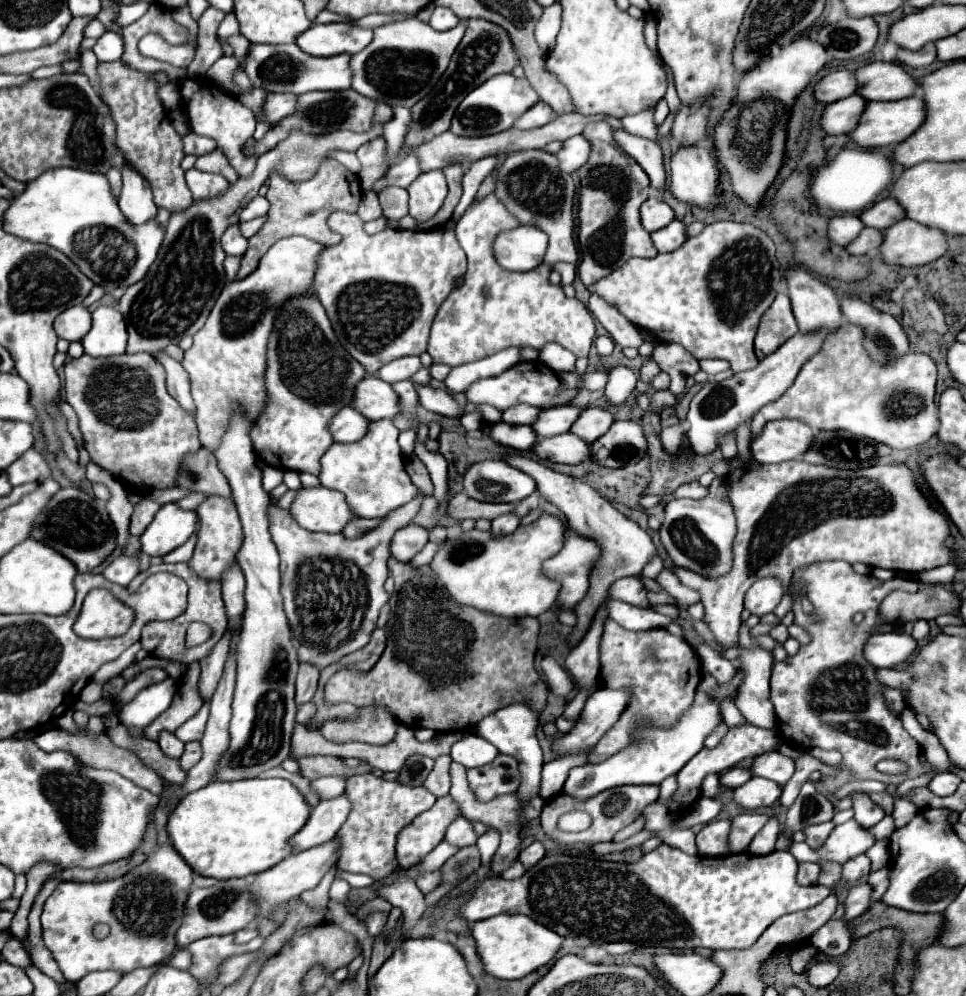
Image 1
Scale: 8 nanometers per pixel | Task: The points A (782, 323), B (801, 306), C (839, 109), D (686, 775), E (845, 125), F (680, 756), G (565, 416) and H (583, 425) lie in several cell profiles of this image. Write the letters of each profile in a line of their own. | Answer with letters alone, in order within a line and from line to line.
A
B
C E
D
F
G
H

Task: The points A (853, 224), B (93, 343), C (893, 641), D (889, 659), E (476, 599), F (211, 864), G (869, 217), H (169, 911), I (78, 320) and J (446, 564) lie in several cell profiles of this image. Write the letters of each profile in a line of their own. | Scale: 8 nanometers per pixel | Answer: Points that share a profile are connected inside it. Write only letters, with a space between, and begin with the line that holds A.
A
B
C D
E J
F
G
H
I

